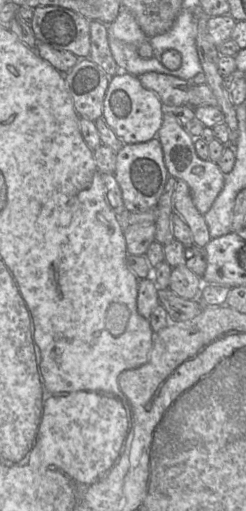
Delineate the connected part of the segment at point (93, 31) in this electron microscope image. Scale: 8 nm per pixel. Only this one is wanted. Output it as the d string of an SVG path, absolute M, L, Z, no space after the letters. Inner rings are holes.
M97 20L90 21L90 41L89 58L92 61L99 65L109 77L121 71L109 47L108 25Z

